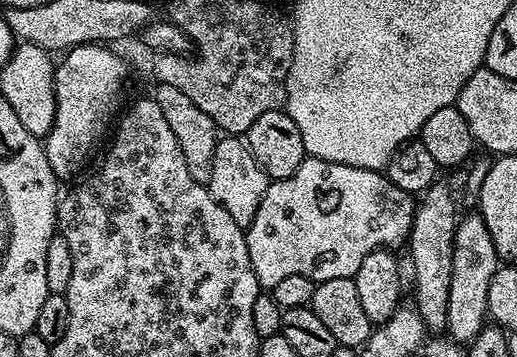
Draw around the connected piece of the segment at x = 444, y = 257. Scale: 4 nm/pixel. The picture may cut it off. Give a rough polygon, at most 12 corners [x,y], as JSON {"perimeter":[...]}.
{"perimeter":[[442,183],[415,206],[411,257],[424,330],[447,327],[457,197]]}

